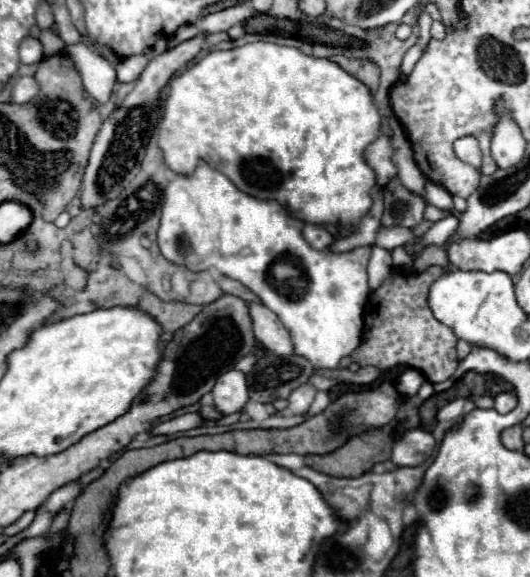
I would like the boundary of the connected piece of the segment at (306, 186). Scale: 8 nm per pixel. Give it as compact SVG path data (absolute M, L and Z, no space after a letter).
M257 41L257 43L247 43L243 47L235 47L235 49L229 49L229 51L211 51L201 61L193 63L191 67L177 73L169 81L169 95L165 99L165 111L163 111L163 117L159 121L159 141L157 141L157 145L163 153L165 165L175 173L191 175L195 171L197 159L205 159L213 169L227 175L243 193L259 197L259 199L275 199L293 217L297 217L305 223L313 223L313 225L321 225L321 223L353 225L371 207L369 189L375 185L375 171L365 163L363 149L371 141L375 141L375 137L379 137L379 127L381 127L381 115L379 115L377 107L373 105L371 91L361 81L357 81L353 75L343 71L337 63L333 63L329 59L319 59L319 57L305 55L295 47Z

